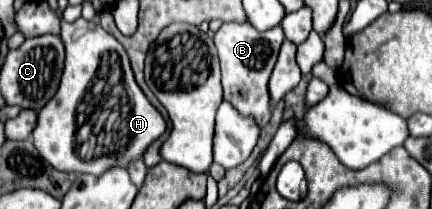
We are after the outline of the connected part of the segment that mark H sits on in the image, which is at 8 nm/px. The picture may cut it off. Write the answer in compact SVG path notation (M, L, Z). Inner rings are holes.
M77 19L75 23L61 21L61 39L67 51L65 71L57 93L39 111L33 145L57 171L91 173L99 177L99 173L111 167L127 169L167 131L163 115L149 103L137 85L123 45L97 23L85 19ZM105 55L107 77L101 75Z

